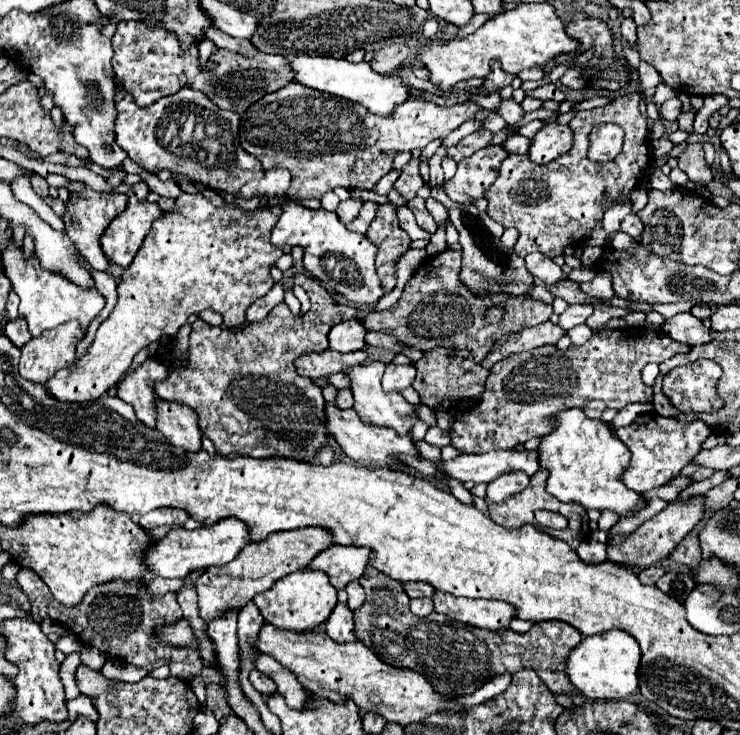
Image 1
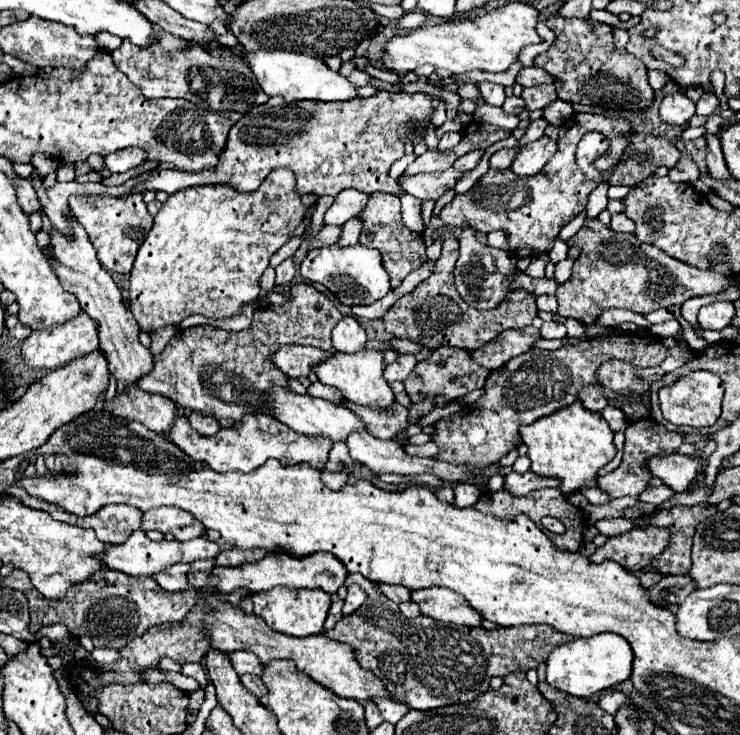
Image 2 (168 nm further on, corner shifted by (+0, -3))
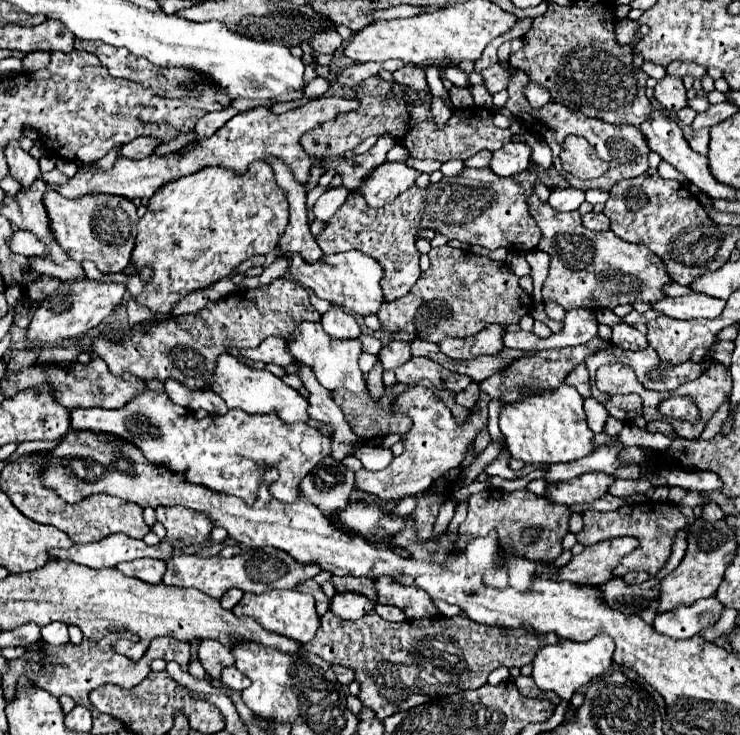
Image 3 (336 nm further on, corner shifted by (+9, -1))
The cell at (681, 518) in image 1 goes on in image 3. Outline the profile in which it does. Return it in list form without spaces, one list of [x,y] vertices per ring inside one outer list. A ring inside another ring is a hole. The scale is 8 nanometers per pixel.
[[[621,536],[613,540],[603,540],[593,546],[587,546],[581,554],[573,556],[569,564],[561,568],[555,576],[559,580],[569,580],[575,584],[601,586],[613,578],[615,566],[619,566],[621,558],[631,554],[639,546],[639,540],[633,536]]]

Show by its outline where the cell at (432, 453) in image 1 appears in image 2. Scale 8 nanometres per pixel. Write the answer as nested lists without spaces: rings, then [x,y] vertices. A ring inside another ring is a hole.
[[[344,400],[342,406],[348,406],[348,410],[352,410],[356,416],[360,416],[360,420],[364,420],[370,434],[376,438],[382,438],[382,440],[394,440],[408,426],[408,422],[406,422],[408,410],[404,406],[400,406],[398,402],[394,402],[390,410],[374,410],[374,408],[366,408],[366,406],[356,406],[356,404],[350,404],[348,400]]]

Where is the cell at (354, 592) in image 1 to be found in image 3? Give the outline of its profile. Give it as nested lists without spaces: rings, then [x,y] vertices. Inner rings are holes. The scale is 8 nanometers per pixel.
[[[337,592],[331,600],[331,612],[343,620],[357,620],[373,610],[373,602],[359,592]]]

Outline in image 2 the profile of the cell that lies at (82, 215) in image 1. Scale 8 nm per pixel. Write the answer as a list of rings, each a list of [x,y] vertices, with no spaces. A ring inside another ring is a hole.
[[[36,170],[30,174],[30,178],[32,178],[32,188],[36,190],[38,202],[42,206],[42,212],[50,218],[50,222],[56,228],[58,226],[64,228],[64,216],[62,216],[62,212],[70,210],[68,208],[68,196],[78,194],[76,192],[76,182],[56,182],[54,186],[44,188],[42,176]]]

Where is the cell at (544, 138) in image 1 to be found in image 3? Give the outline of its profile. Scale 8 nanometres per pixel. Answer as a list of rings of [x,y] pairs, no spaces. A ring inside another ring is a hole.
[[[509,142],[501,150],[493,152],[493,160],[491,160],[489,168],[497,176],[515,176],[515,174],[527,170],[529,162],[531,162],[531,148],[527,144]]]

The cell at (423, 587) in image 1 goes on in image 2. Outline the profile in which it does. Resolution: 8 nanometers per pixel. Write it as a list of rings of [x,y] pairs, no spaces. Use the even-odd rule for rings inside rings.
[[[378,582],[376,586],[380,588],[380,592],[382,592],[384,596],[388,596],[388,598],[390,598],[392,602],[396,602],[396,604],[410,600],[410,590],[404,588],[404,586],[390,586],[390,584],[382,584],[382,582]]]

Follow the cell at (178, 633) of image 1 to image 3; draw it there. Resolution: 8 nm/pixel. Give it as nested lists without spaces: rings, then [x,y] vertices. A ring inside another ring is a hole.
[[[111,634],[105,636],[99,642],[87,640],[83,638],[81,644],[67,644],[67,646],[47,646],[45,642],[39,642],[35,646],[29,646],[29,650],[17,658],[11,660],[11,668],[7,674],[3,674],[3,692],[5,692],[5,700],[11,700],[15,696],[15,684],[17,678],[23,674],[27,678],[31,678],[37,686],[41,686],[43,690],[51,692],[53,696],[61,696],[67,694],[75,700],[76,704],[84,706],[91,711],[95,708],[89,702],[89,692],[104,684],[115,684],[124,689],[131,689],[137,686],[151,670],[151,662],[155,658],[163,658],[165,662],[179,662],[179,664],[189,664],[191,660],[191,650],[189,644],[185,642],[175,642],[175,638],[155,638],[155,642],[149,644],[147,652],[143,654],[143,658],[139,662],[131,662],[127,656],[117,654],[115,650],[111,650],[111,642],[117,642],[121,636]]]

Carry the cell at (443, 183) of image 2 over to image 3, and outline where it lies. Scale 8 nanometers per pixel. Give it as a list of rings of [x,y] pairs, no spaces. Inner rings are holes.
[[[385,162],[375,168],[359,192],[365,196],[369,206],[381,208],[393,202],[403,190],[409,190],[419,176],[421,172],[405,162]]]

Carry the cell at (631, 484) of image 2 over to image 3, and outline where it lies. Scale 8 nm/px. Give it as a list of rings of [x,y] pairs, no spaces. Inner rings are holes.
[[[589,472],[569,482],[547,484],[547,498],[559,504],[583,504],[593,502],[609,494],[609,486],[615,482],[615,476],[603,472]]]

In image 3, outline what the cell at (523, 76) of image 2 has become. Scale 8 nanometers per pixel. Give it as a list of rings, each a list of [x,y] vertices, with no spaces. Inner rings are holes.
[[[495,64],[495,66],[487,68],[487,70],[483,70],[481,76],[485,78],[487,90],[489,90],[491,94],[495,94],[495,92],[507,88],[507,84],[509,84],[509,80],[511,80],[511,76],[513,76],[513,70],[511,70],[511,68],[503,68],[501,64]]]

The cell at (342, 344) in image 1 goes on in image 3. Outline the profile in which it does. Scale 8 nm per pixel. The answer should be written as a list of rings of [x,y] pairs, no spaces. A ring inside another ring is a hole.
[[[333,306],[329,312],[325,312],[321,318],[321,324],[323,324],[323,330],[335,340],[347,340],[347,338],[361,336],[357,320],[339,306]]]

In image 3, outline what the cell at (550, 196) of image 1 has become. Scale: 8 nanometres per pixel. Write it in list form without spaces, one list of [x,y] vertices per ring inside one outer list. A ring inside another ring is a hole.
[[[537,166],[511,178],[499,178],[491,168],[465,168],[459,176],[443,178],[437,184],[429,184],[425,190],[413,186],[383,208],[369,208],[361,194],[351,192],[339,212],[327,222],[325,232],[317,236],[317,244],[325,254],[359,250],[375,258],[383,266],[381,288],[385,300],[397,300],[409,294],[411,286],[421,274],[421,254],[415,248],[417,226],[439,230],[451,240],[455,238],[459,242],[479,244],[489,250],[507,248],[515,254],[535,250],[541,230],[535,218],[529,214],[527,196],[533,194],[537,180],[547,184],[549,190],[569,188],[569,182],[553,166],[547,170]]]

